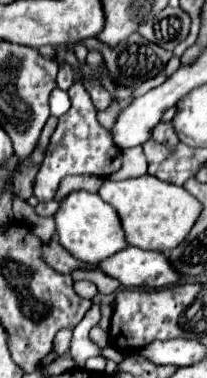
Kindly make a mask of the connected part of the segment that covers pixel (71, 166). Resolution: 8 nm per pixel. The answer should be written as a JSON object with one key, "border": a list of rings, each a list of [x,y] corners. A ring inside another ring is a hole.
{"border":[[[75,82],[69,88],[69,96],[71,96],[71,108],[67,114],[63,114],[59,118],[59,124],[51,136],[51,144],[49,150],[41,162],[39,174],[37,174],[37,182],[35,182],[35,196],[39,202],[47,202],[53,200],[59,188],[59,182],[65,176],[71,174],[93,174],[99,178],[107,178],[109,174],[117,172],[121,168],[121,152],[117,150],[117,146],[113,146],[111,134],[109,130],[105,130],[99,122],[97,122],[97,108],[91,102],[91,96],[85,92],[81,82]],[[117,160],[117,168],[113,166],[113,162]]]}

